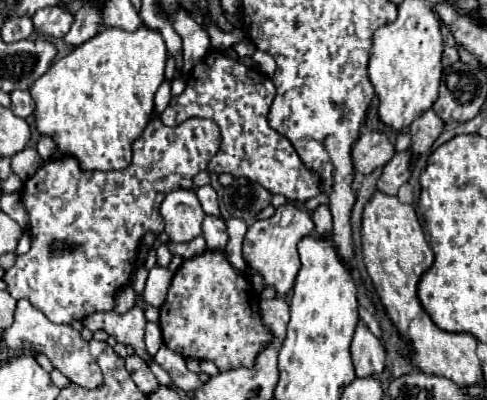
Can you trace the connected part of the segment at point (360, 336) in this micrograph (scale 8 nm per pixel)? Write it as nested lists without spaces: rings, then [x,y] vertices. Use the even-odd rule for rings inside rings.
[[[359,321],[353,341],[351,341],[351,357],[355,365],[357,377],[377,375],[385,367],[385,351],[379,339],[367,329],[363,321]]]

